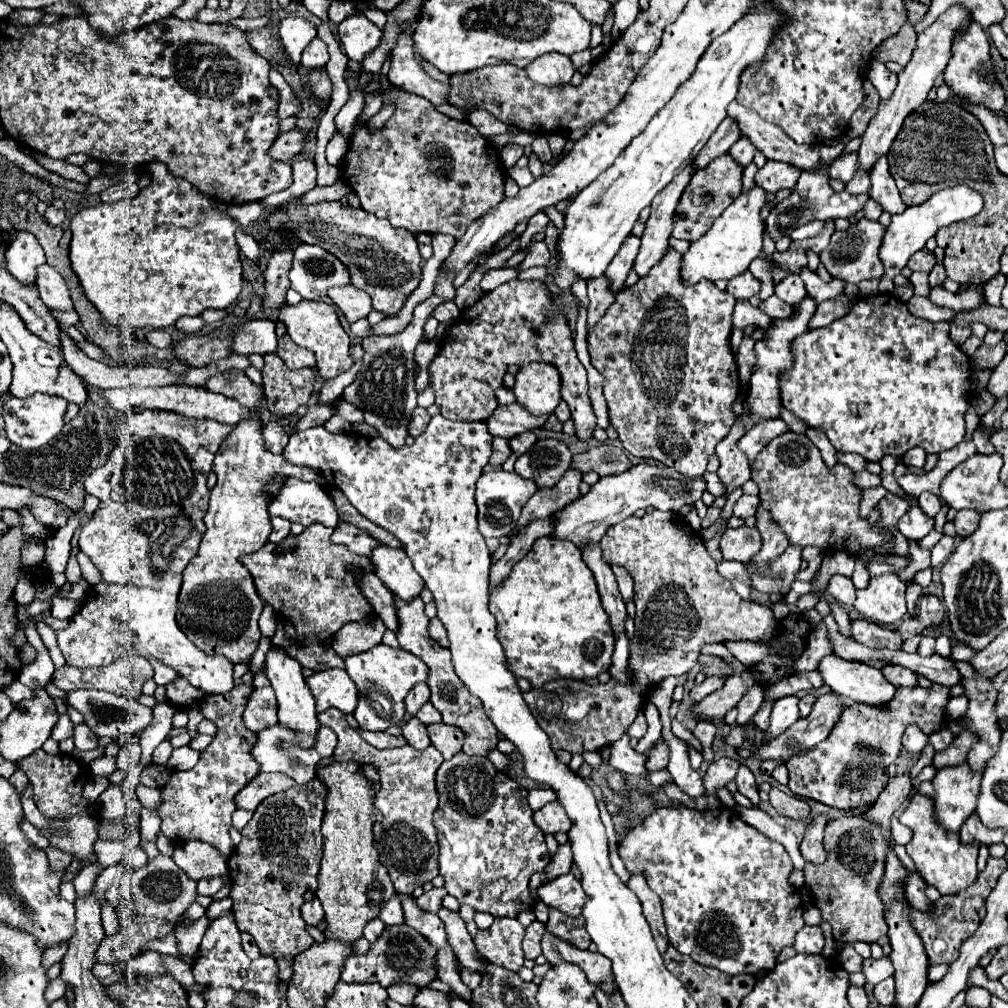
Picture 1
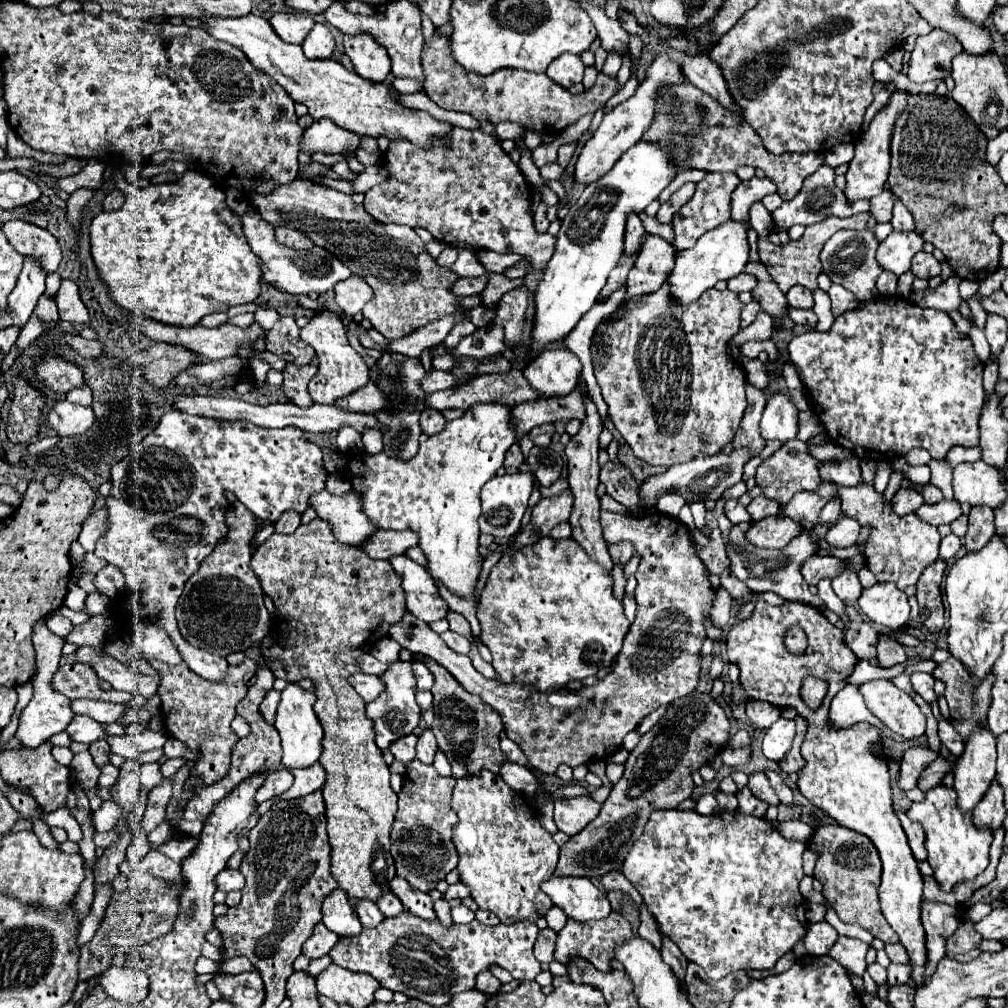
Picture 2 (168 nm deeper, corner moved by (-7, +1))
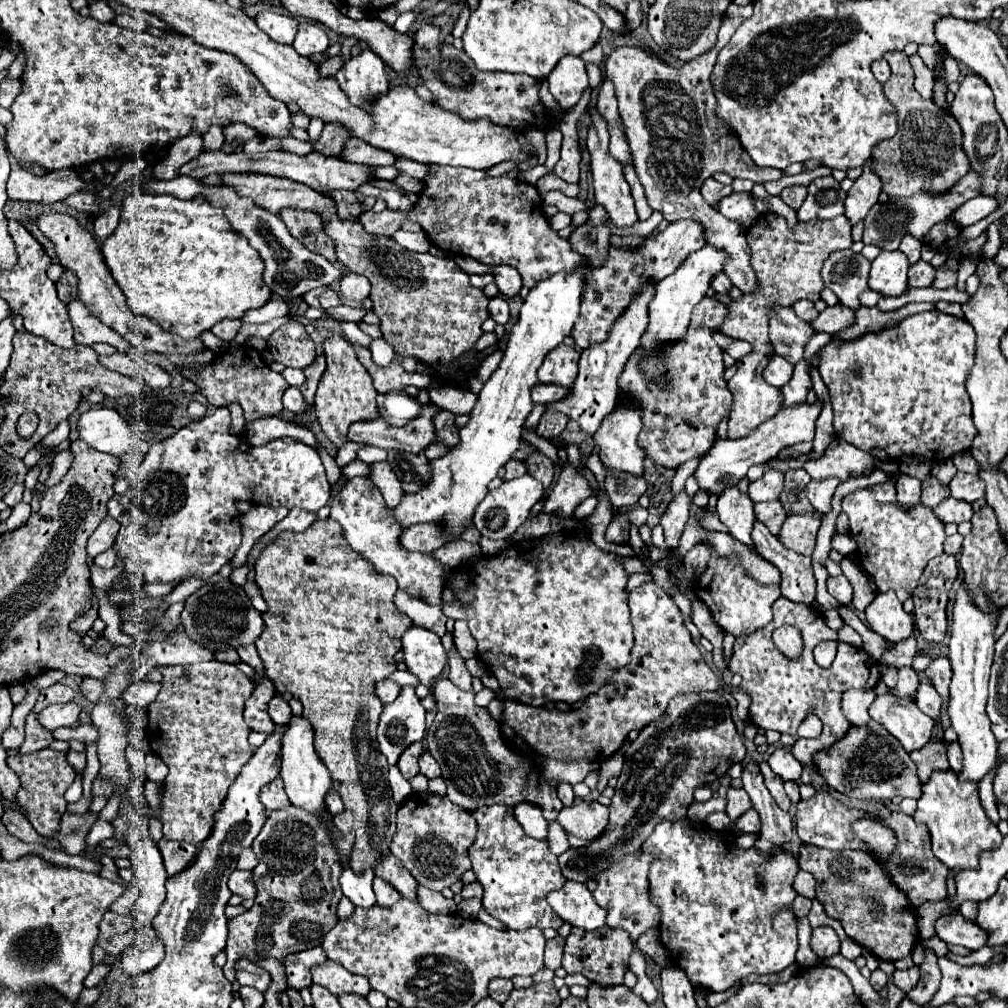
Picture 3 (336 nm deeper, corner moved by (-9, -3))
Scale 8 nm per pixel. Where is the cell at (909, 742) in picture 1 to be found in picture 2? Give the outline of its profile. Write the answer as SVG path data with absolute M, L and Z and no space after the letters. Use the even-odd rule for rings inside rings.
M871 681L859 687L869 711L879 717L893 733L917 739L925 733L925 715L919 705L891 681Z

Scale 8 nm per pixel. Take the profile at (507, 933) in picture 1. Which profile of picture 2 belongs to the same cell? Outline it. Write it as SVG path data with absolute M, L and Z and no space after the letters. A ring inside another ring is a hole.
M407 911L403 915L385 917L379 927L365 929L355 937L339 937L329 953L333 963L349 971L373 975L381 987L399 991L409 999L419 999L431 1007L443 1007L451 995L475 989L475 977L491 965L507 969L515 979L529 981L541 973L541 963L533 957L537 925L521 921L515 925L499 923L497 927L471 921L467 925L445 927L437 919L425 921Z

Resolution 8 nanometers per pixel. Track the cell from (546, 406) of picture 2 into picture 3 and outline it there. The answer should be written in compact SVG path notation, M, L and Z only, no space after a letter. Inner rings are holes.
M645 281L641 291L637 295L633 295L629 307L617 317L617 321L613 323L609 337L605 341L599 343L591 343L585 351L581 351L581 361L579 361L579 375L569 391L569 395L557 403L549 403L547 411L559 411L563 415L567 415L569 419L577 421L581 425L581 429L587 435L593 435L597 431L597 427L601 425L603 417L609 415L609 411L613 411L615 401L617 401L617 377L621 375L629 355L633 353L633 349L639 347L641 335L647 329L649 323L649 303L653 299L657 281Z

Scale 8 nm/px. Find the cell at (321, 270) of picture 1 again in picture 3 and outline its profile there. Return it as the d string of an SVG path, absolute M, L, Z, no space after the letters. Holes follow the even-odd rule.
M179 175L179 177L171 179L171 181L147 181L147 183L143 183L141 191L147 191L147 193L169 193L169 195L175 195L179 199L191 199L193 195L205 195L205 199L209 199L209 203L221 207L225 211L225 217L229 219L231 227L239 235L247 237L249 245L253 249L257 249L261 259L265 261L265 271L263 271L265 285L277 297L281 297L285 301L303 297L311 289L317 289L317 287L323 287L323 285L331 285L331 283L339 281L341 275L343 275L343 269L337 263L331 263L323 255L317 255L317 253L309 251L307 247L303 247L287 231L285 223L277 215L257 207L253 203L253 199L237 195L235 189L229 187L229 185L223 185L223 187L203 187L195 179L191 179L189 175Z

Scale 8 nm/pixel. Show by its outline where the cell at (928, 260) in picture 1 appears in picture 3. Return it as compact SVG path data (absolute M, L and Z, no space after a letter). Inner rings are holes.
M917 261L909 267L909 287L929 287L935 279L935 267L927 261Z

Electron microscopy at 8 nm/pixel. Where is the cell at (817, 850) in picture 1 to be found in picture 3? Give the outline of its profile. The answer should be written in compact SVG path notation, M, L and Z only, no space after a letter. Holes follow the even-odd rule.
M799 871L797 873L797 877L793 881L793 887L795 887L795 891L799 895L805 895L809 899L815 897L815 877L811 873L807 873L807 871Z

